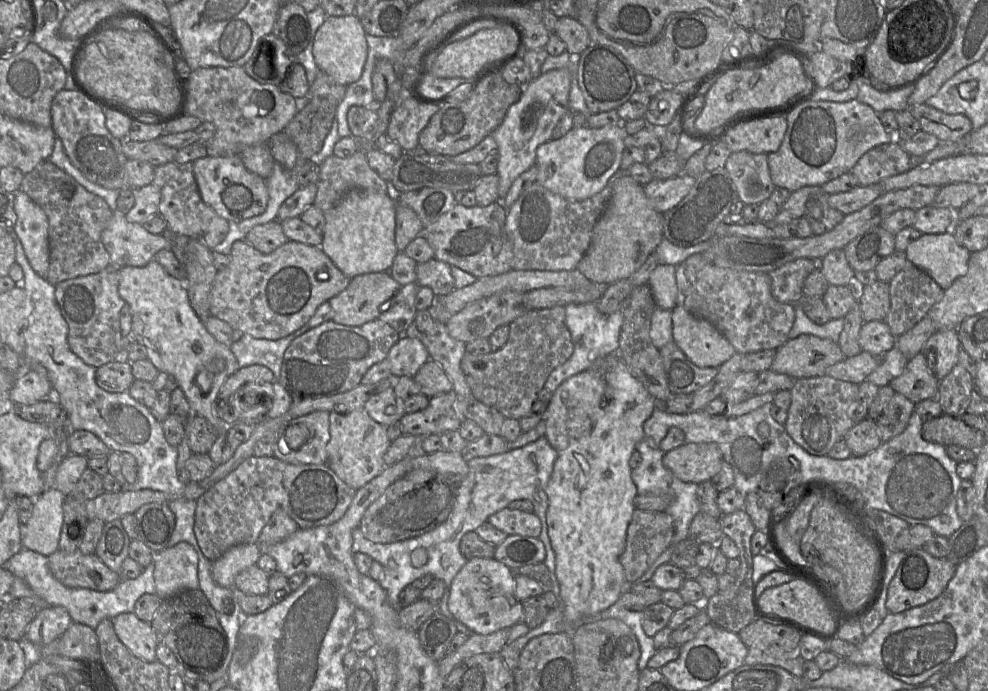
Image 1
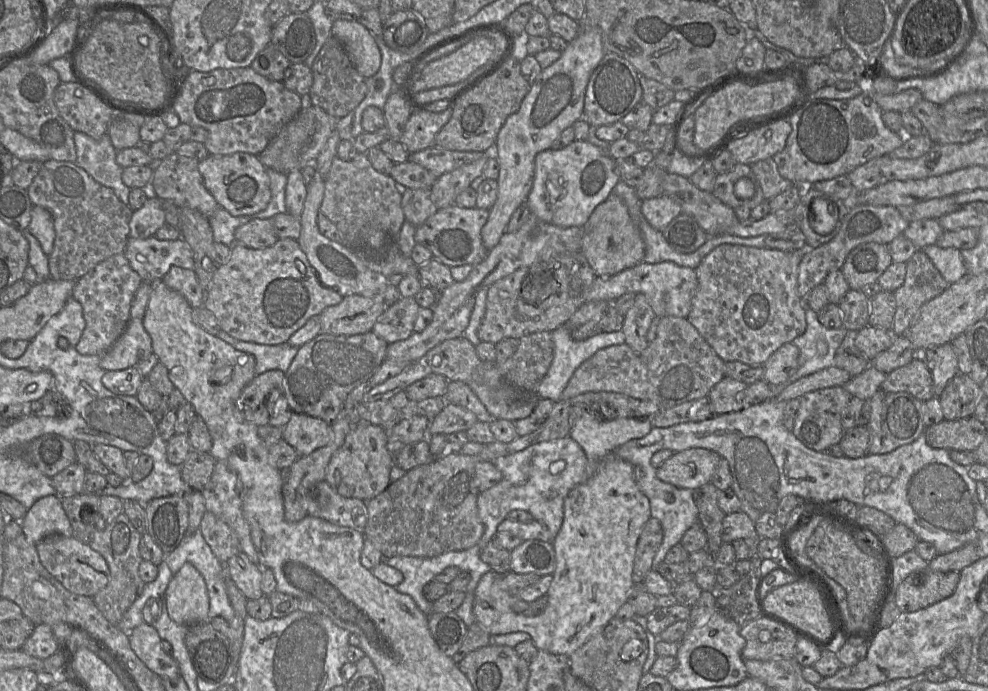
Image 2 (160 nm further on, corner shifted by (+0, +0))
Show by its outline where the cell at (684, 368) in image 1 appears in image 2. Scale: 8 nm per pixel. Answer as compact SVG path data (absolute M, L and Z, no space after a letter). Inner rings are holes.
M660 317L656 338L642 352L635 352L623 343L598 350L583 362L574 372L562 392L561 399L566 400L587 392L616 392L639 400L651 401L668 409L691 400L707 397L710 390L725 377L725 362L699 334L687 318Z

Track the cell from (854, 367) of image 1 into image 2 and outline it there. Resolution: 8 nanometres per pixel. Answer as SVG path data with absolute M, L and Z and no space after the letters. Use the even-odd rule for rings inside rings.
M831 366L820 370L811 375L800 378L799 380L786 383L779 388L779 393L776 400L789 401L802 397L804 394L835 386L843 386L851 379L851 375L840 368Z

